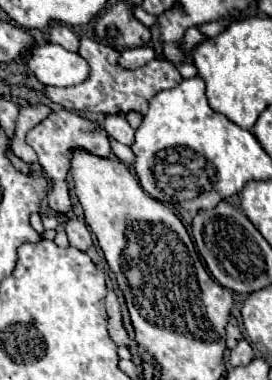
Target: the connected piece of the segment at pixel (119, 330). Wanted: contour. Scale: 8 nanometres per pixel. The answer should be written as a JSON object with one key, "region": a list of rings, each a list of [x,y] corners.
{"region":[[[113,290],[107,292],[107,316],[109,316],[109,336],[111,340],[117,344],[117,346],[127,346],[127,348],[133,348],[133,340],[125,328],[125,322],[123,322],[123,312],[121,312],[121,306],[119,306],[119,300],[117,300],[117,294]]]}

